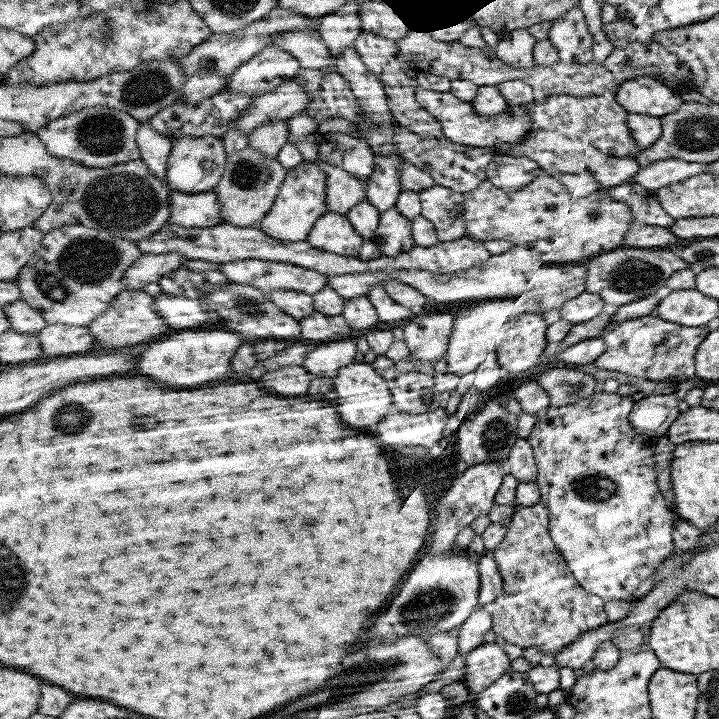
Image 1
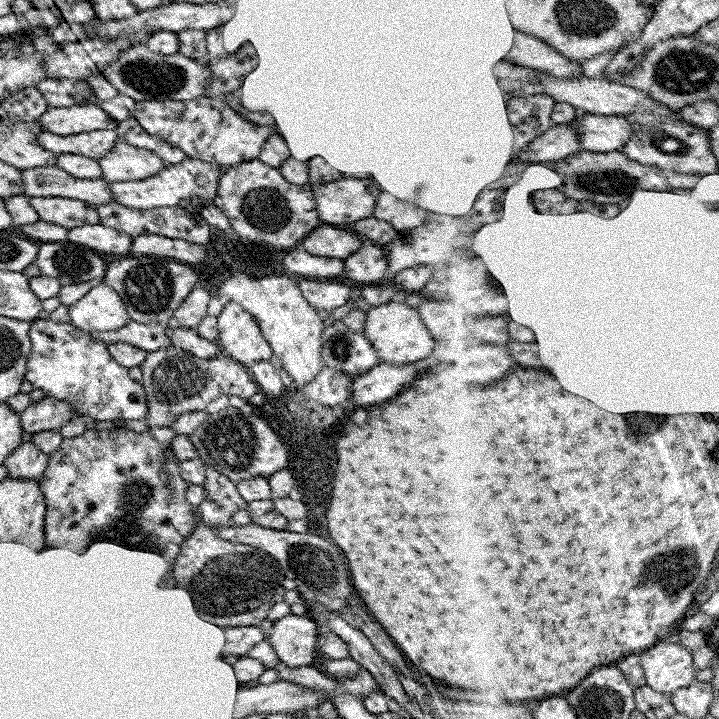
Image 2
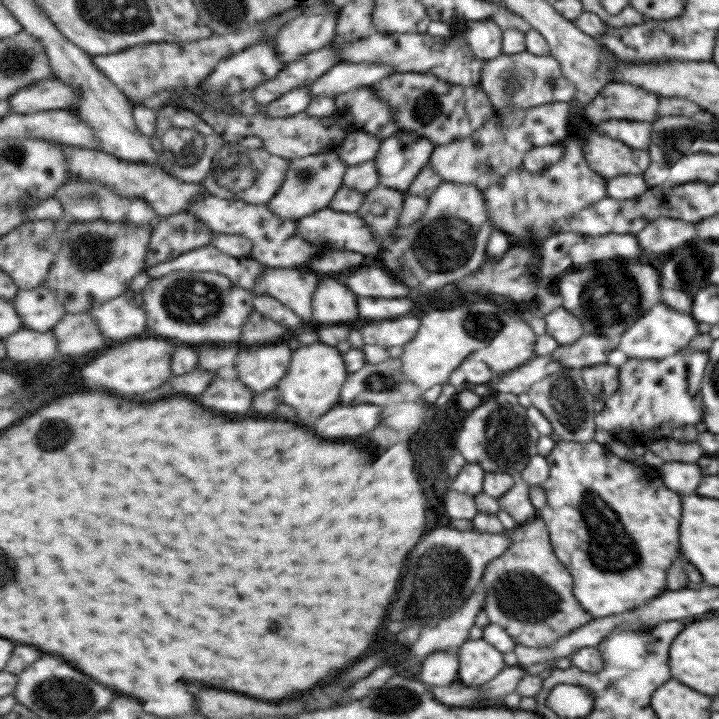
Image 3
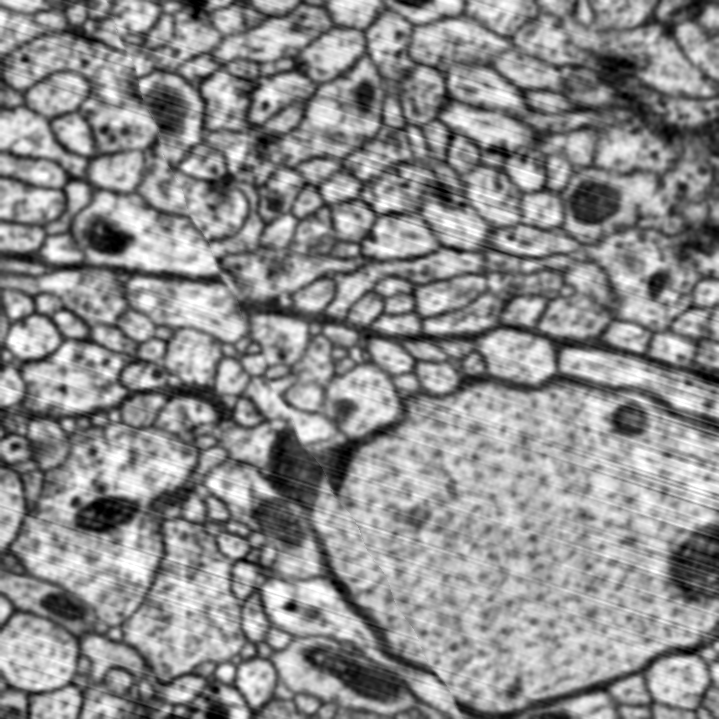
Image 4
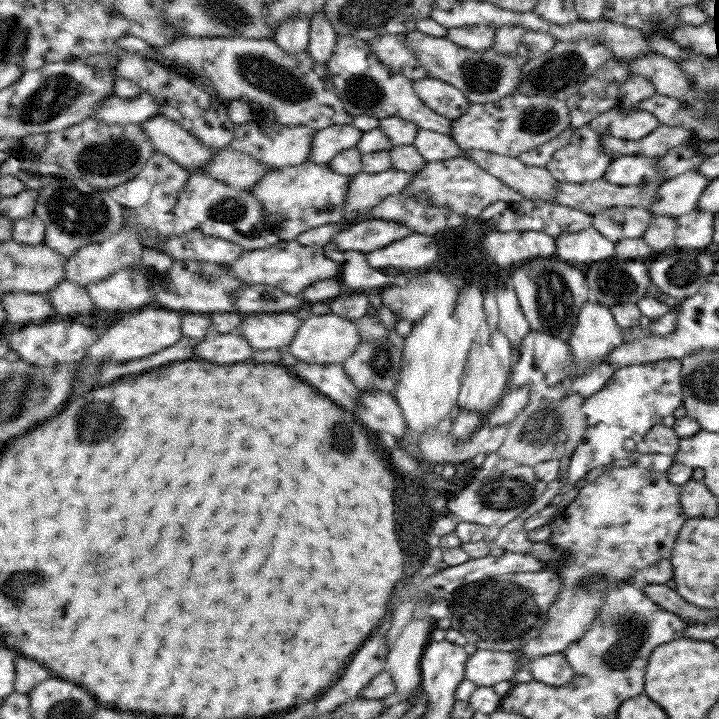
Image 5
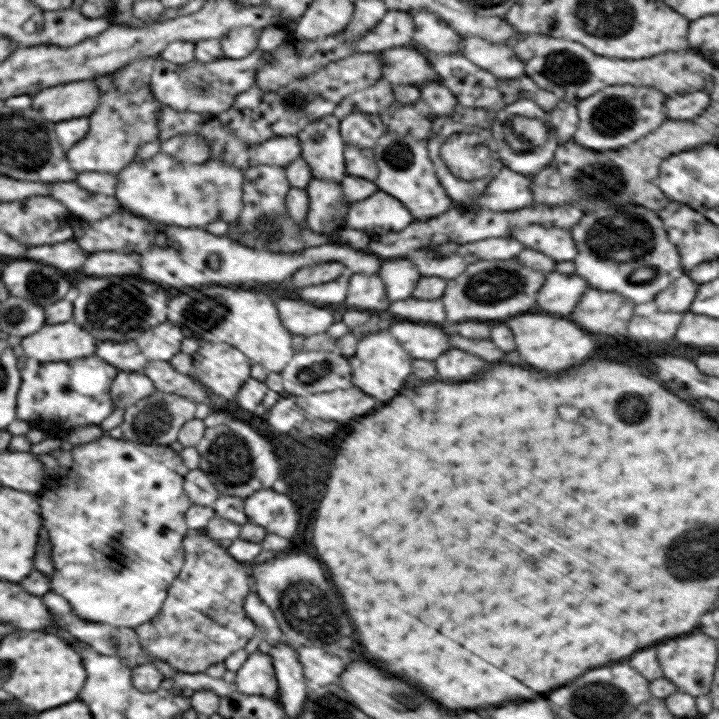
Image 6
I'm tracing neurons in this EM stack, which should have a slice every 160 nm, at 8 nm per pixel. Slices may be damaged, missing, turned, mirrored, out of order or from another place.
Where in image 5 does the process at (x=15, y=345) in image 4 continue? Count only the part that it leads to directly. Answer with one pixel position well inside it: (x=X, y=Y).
(x=598, y=332)

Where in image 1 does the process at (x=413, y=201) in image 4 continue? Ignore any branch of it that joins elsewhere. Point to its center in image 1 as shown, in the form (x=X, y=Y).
(x=345, y=191)

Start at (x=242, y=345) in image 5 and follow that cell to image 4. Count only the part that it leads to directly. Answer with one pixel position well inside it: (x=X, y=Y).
(x=438, y=379)

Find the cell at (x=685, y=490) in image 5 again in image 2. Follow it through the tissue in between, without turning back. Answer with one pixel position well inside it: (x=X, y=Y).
(x=25, y=462)

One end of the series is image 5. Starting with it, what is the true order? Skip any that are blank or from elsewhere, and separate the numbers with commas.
5, 2, 3, 6, 1, 4

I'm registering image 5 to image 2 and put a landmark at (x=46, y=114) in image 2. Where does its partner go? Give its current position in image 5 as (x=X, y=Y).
(x=651, y=119)

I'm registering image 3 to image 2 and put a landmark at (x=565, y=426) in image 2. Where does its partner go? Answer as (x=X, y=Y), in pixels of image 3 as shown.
(x=127, y=450)

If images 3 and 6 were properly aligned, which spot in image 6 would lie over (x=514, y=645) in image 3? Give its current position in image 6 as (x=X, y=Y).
(x=229, y=657)

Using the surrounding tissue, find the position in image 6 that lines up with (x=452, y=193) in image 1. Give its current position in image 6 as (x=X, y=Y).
(x=255, y=169)

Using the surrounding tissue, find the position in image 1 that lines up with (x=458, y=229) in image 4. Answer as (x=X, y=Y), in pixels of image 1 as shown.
(x=272, y=233)

